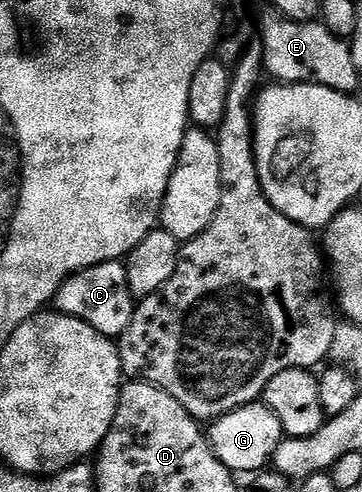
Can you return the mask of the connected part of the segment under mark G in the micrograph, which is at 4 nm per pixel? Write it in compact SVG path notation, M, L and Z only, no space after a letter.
M262 401L251 402L247 406L223 414L214 419L210 426L206 431L206 436L217 460L221 460L221 464L225 464L225 468L229 468L236 475L251 476L262 471L266 467L263 465L266 462L268 465L274 459L277 448L285 437L281 428L281 420L277 420L274 412Z

